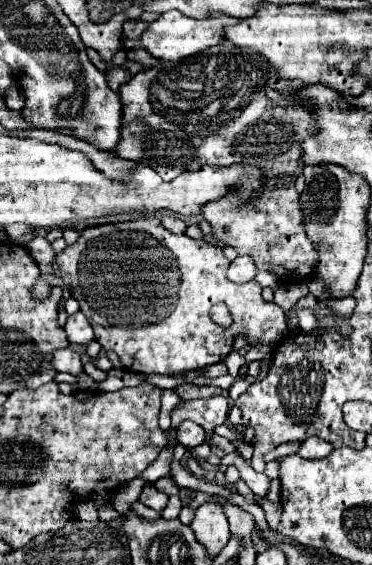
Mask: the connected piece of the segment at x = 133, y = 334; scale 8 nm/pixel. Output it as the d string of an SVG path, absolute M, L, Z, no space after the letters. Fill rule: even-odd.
M146 215L134 221L86 227L76 243L66 245L66 249L54 257L52 273L66 283L72 297L80 303L80 311L88 317L102 349L114 351L122 359L124 369L170 375L198 371L224 361L232 351L236 335L246 337L248 345L270 345L288 333L284 311L276 303L262 299L262 287L256 281L232 283L226 279L228 263L220 247L194 241L186 235L174 235L158 217ZM216 303L224 303L232 315L228 329L210 319L210 309Z

